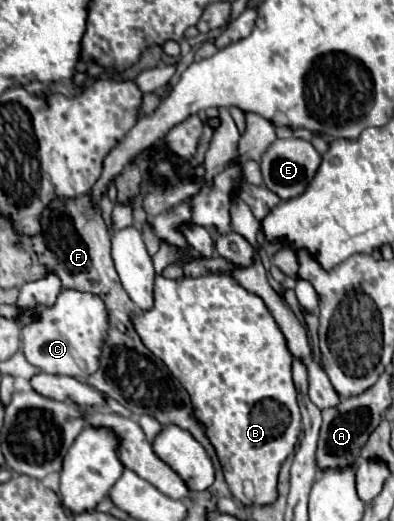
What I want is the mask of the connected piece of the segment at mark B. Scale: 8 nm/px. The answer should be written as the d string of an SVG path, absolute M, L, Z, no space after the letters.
M229 273L181 279L157 275L153 299L153 307L133 313L131 323L143 345L167 365L171 375L189 393L193 417L203 425L217 453L231 495L241 505L275 503L279 469L287 455L293 453L301 431L297 389L291 379L293 355L285 347L285 335L281 335L263 299L245 291Z

